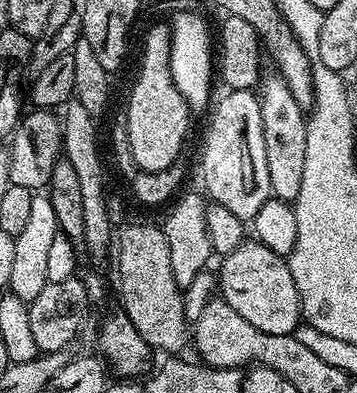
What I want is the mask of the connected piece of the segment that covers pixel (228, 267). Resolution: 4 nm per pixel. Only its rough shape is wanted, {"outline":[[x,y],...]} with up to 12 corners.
{"outline":[[256,240],[222,255],[218,293],[253,328],[295,334],[284,255]]}

